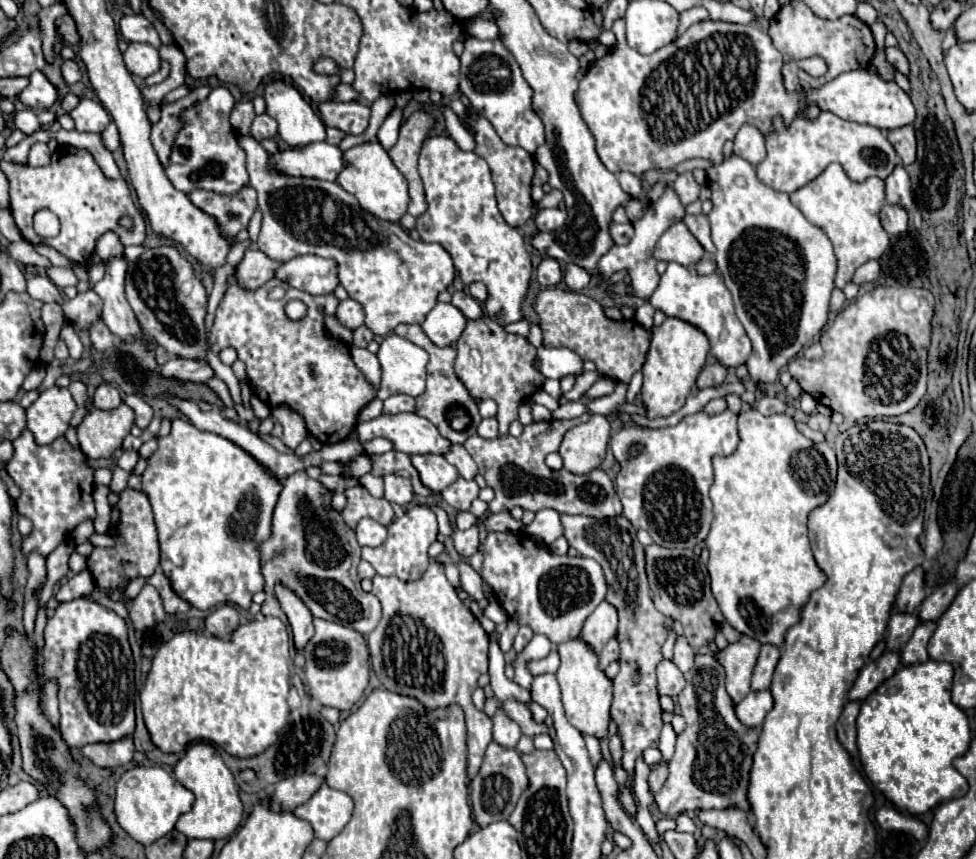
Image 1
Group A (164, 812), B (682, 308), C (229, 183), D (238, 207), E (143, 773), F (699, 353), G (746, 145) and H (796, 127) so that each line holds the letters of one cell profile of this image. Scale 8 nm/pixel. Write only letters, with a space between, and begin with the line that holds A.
A E
B
C
D
F
G
H

